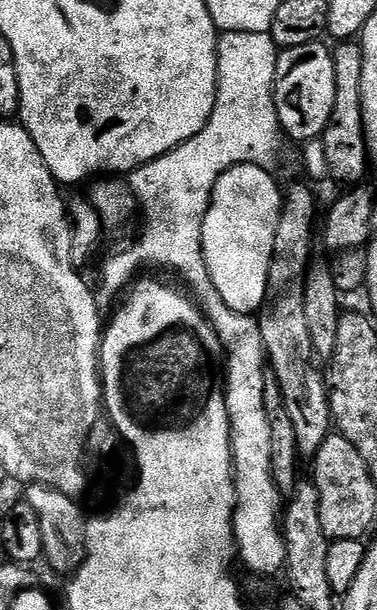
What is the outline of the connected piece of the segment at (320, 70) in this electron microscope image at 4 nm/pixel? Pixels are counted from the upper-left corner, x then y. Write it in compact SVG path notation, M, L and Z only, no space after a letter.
M317 42L315 44L307 44L306 46L294 46L293 48L283 49L276 58L276 88L272 92L272 101L276 104L280 131L287 139L288 136L292 140L300 140L299 142L321 139L326 126L330 122L330 114L334 114L334 58L332 57L332 48L329 45L324 45L324 42Z

